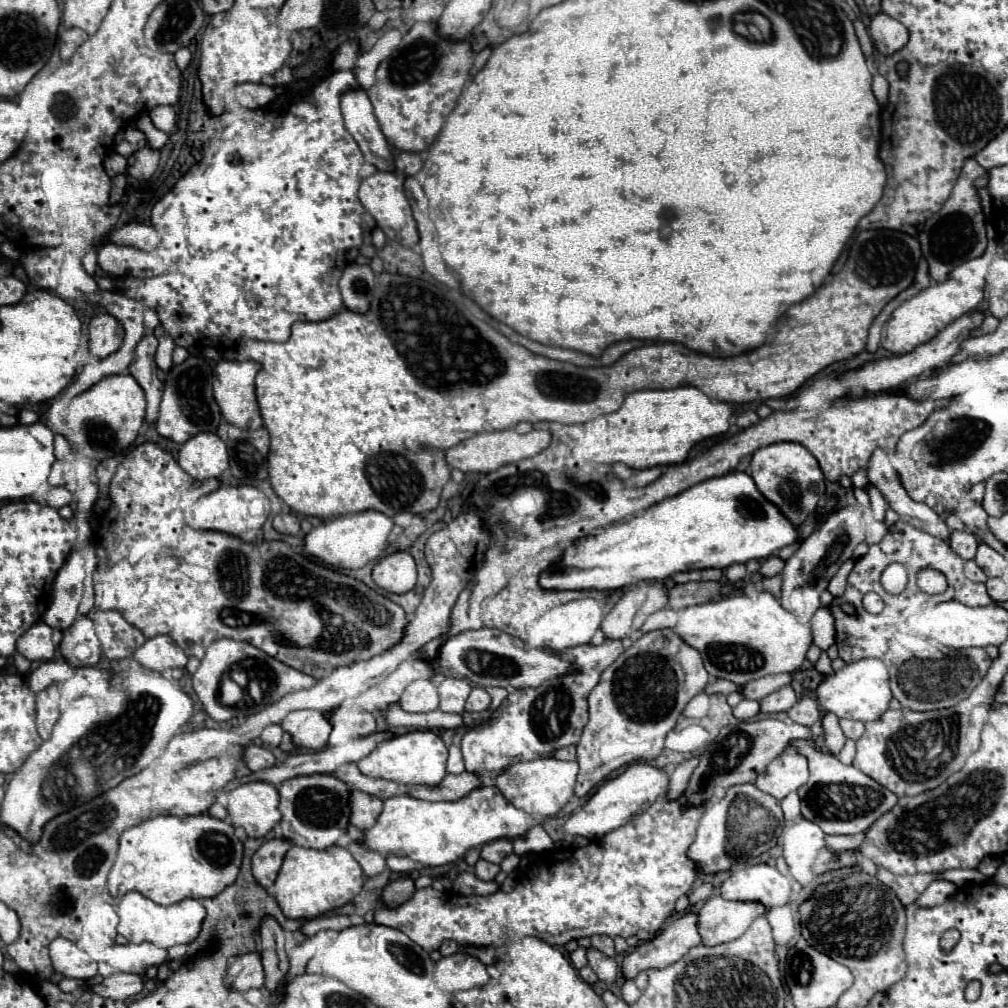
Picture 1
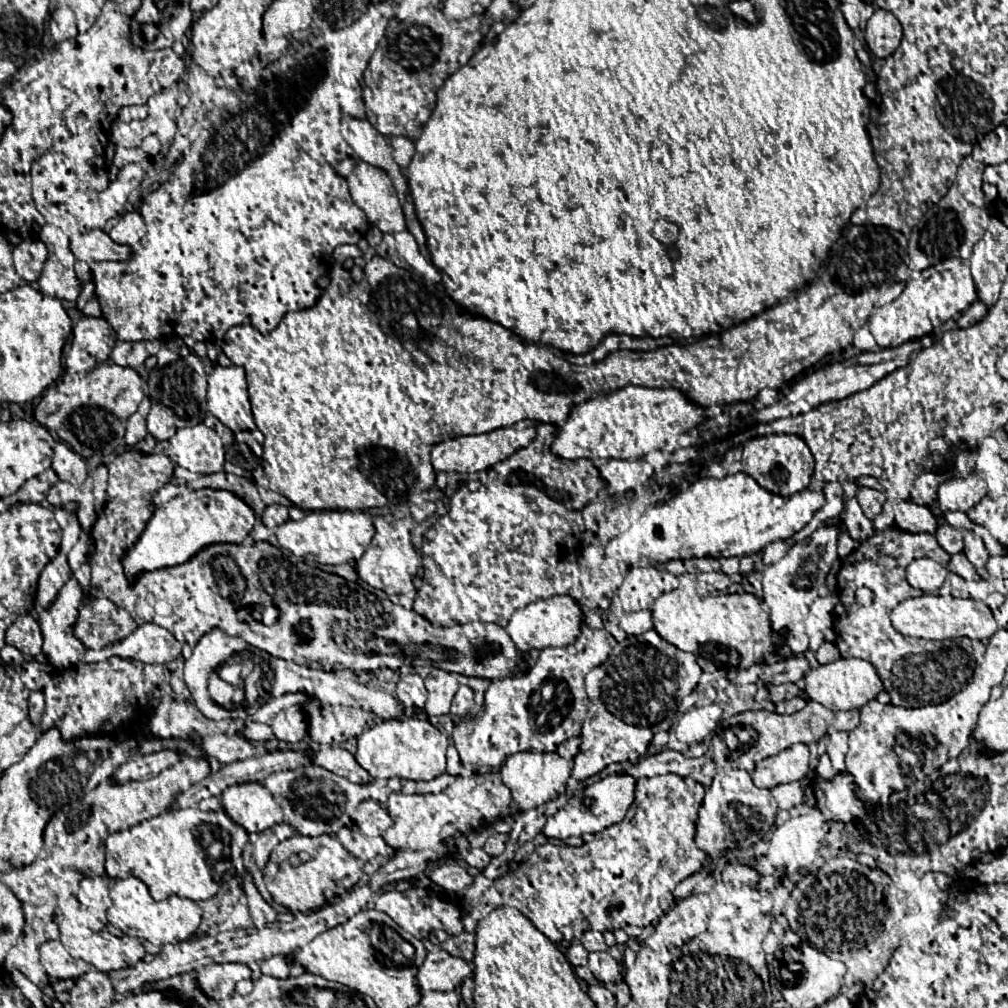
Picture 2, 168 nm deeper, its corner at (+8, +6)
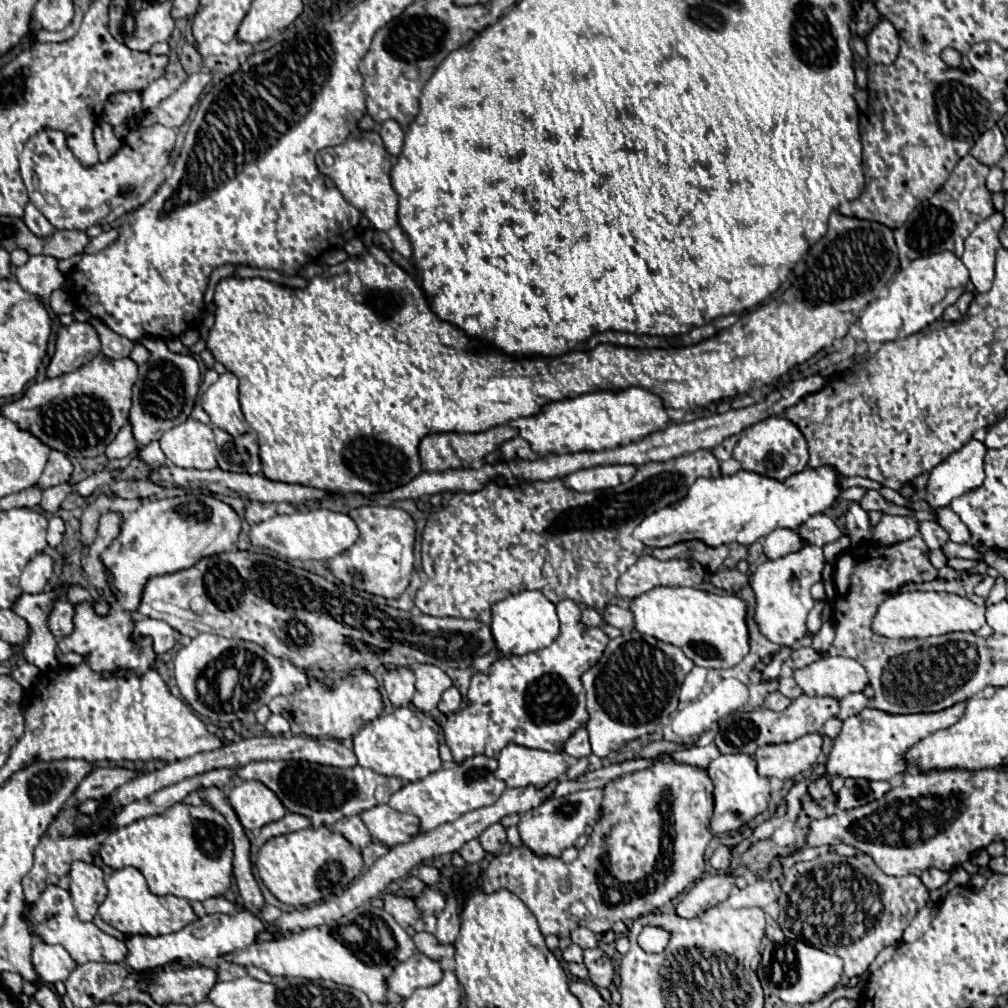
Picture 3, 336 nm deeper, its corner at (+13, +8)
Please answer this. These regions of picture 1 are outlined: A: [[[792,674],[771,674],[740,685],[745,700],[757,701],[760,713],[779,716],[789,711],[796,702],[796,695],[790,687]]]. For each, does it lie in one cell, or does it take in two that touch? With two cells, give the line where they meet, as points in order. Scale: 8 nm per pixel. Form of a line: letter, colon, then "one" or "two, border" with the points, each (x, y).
A: two, border (789, 685), (785, 684), (757, 701)

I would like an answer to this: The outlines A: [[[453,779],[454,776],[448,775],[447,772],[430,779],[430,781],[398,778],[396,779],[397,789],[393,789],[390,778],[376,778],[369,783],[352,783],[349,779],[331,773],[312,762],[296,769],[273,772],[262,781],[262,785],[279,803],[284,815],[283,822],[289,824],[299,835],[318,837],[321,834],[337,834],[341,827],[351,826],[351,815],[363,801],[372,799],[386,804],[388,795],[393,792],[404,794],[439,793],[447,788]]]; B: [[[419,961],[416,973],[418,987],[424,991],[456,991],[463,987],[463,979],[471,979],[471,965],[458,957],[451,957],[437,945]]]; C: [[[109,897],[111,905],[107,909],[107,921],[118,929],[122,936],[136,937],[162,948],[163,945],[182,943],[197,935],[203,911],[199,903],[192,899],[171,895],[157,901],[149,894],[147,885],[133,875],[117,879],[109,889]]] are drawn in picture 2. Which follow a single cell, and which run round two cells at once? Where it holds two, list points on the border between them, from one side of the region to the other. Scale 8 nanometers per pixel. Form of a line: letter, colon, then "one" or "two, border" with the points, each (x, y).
A: one
B: one
C: one

